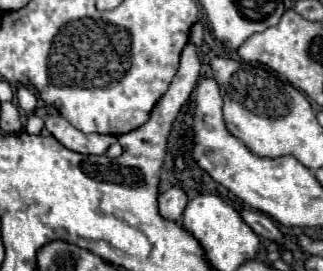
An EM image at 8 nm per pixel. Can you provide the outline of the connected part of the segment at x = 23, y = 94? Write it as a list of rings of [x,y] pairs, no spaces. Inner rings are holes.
[[[20,86],[18,88],[18,104],[20,104],[20,108],[24,110],[24,112],[33,112],[36,108],[36,96],[28,90],[28,88],[24,88],[24,86]]]

